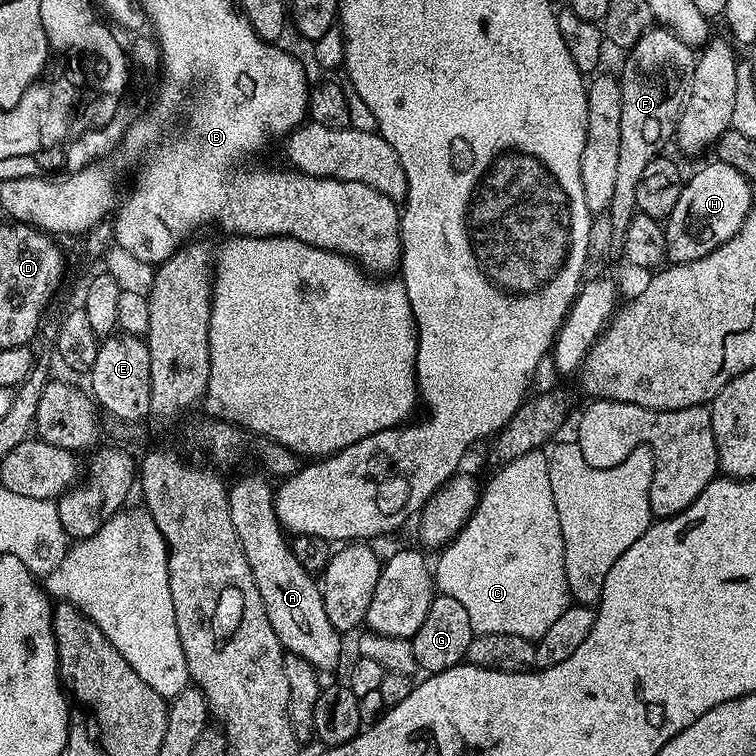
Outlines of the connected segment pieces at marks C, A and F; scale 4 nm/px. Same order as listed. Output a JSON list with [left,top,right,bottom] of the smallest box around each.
[[434,452,573,642],[228,472,344,674],[607,26,696,236]]

